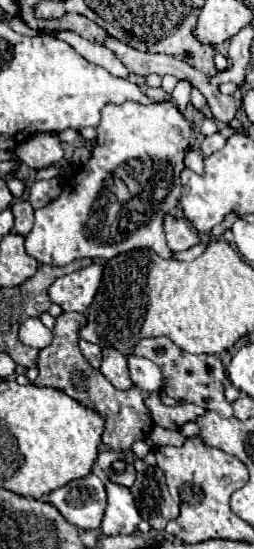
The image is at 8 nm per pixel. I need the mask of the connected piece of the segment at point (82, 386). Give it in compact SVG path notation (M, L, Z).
M62 312L56 318L56 326L54 326L54 340L48 348L40 350L40 358L38 358L38 378L34 380L36 386L50 386L56 390L62 390L64 394L68 394L70 398L74 398L76 402L80 402L86 408L92 408L94 412L98 412L104 418L104 434L102 434L102 442L112 448L112 450L130 450L132 444L136 440L144 440L148 438L154 422L148 414L148 408L144 406L144 398L148 396L148 392L140 390L138 386L132 386L130 390L116 390L100 370L96 370L80 352L78 348L78 330L80 326L84 326L86 318L84 314L78 312Z

